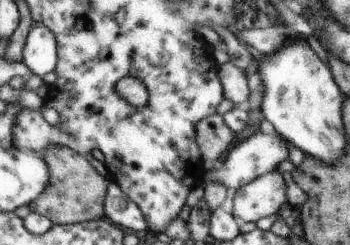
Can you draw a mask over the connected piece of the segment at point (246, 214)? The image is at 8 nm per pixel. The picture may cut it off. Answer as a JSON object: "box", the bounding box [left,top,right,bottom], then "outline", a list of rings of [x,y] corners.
{"box":[228,171,288,223],"outline":[[[278,171],[254,178],[236,190],[228,201],[229,210],[241,223],[274,216],[288,203],[286,183]]]}

